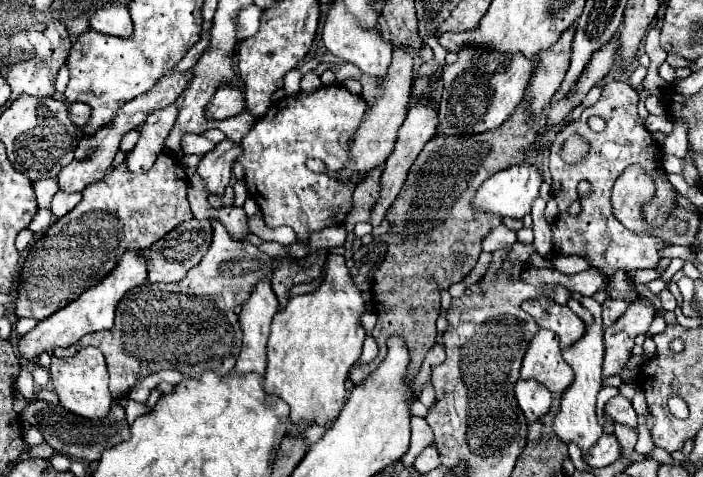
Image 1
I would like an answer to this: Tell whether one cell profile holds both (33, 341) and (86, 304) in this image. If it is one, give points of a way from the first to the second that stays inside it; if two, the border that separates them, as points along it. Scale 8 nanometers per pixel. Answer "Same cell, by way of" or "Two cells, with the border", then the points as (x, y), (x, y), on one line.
Same cell, by way of (37, 345)

